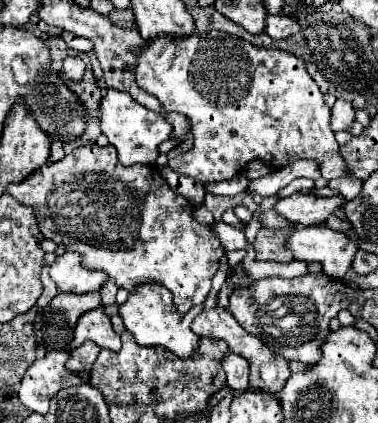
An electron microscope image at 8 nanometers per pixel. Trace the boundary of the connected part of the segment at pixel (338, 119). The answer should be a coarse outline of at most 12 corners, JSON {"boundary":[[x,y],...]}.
{"boundary":[[336,101],[330,127],[348,131],[356,121],[356,109],[348,101]]}

